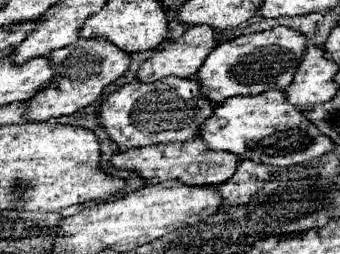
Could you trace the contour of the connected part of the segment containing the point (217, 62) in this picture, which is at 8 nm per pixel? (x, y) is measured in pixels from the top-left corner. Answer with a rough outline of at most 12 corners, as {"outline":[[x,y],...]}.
{"outline":[[290,27],[220,43],[196,73],[222,103],[292,83],[306,33]]}

